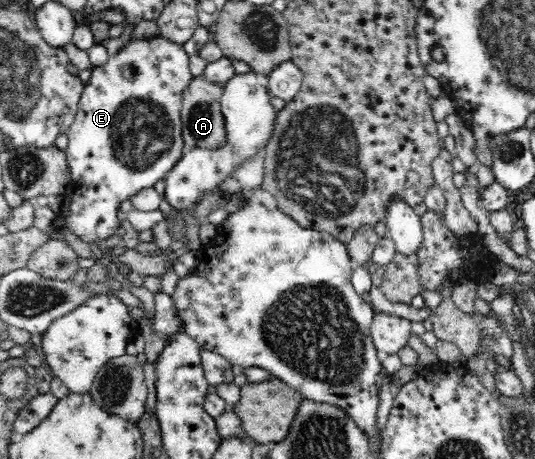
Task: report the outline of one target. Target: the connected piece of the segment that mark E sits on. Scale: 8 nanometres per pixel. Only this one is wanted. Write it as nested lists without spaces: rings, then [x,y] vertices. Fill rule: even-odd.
[[[155,35],[143,40],[129,40],[127,45],[124,45],[119,50],[119,53],[110,56],[109,61],[107,61],[105,65],[91,68],[89,80],[84,83],[81,97],[79,97],[79,105],[77,113],[75,114],[75,119],[73,120],[71,127],[66,131],[68,145],[65,149],[65,154],[67,155],[67,164],[71,169],[71,184],[67,187],[66,195],[71,200],[71,207],[69,207],[69,216],[71,217],[69,217],[67,221],[63,218],[57,218],[55,222],[56,225],[59,227],[64,225],[65,228],[75,232],[83,241],[88,243],[97,241],[97,239],[107,239],[107,237],[111,237],[111,235],[119,228],[116,212],[120,209],[121,202],[125,201],[125,199],[129,199],[129,196],[135,195],[135,193],[138,193],[141,189],[153,188],[158,181],[166,178],[167,173],[175,168],[175,164],[179,163],[181,157],[183,157],[183,154],[185,153],[180,111],[185,88],[194,78],[191,72],[189,72],[189,56],[190,55],[183,50],[181,44]],[[126,70],[129,71],[129,77],[125,76],[124,71]]]

